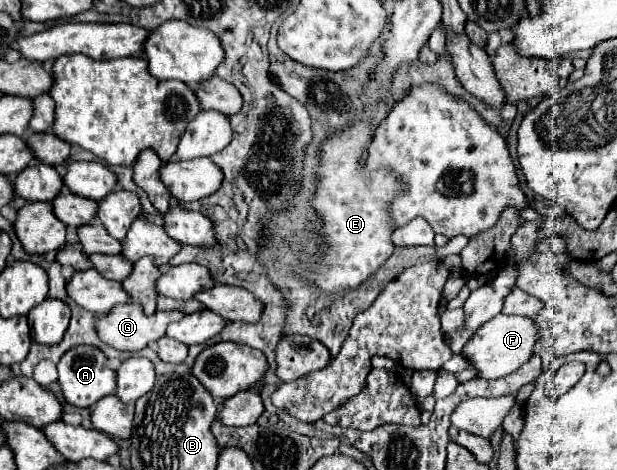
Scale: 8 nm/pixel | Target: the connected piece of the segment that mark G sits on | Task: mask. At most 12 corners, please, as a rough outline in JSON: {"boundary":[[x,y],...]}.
{"boundary":[[115,305],[97,323],[101,341],[139,351],[165,335],[169,311]]}

